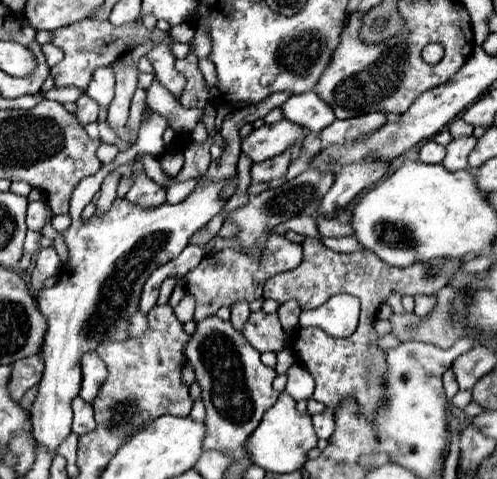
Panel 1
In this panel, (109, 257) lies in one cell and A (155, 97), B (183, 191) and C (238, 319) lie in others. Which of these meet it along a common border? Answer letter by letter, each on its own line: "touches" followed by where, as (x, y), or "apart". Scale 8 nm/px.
A: touches (160, 115)
B: touches (182, 198)
C: apart

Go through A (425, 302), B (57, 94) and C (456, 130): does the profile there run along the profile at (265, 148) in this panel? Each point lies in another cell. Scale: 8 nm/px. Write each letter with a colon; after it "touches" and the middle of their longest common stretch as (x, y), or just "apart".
A: apart
B: apart
C: apart

